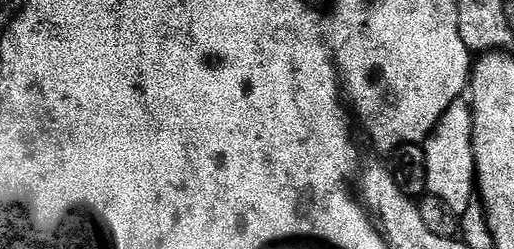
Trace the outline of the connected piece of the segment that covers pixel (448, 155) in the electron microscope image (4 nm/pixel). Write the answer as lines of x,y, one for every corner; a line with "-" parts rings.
461,96
458,100
454,100
454,104
450,104
450,108
446,108
446,112
442,112
442,116
436,121
436,127
423,143
428,173
427,193
446,203
457,216
466,212
478,186
476,161
472,151
473,132
472,104
467,97

